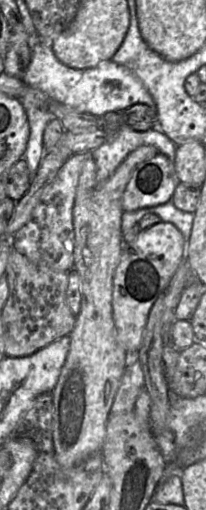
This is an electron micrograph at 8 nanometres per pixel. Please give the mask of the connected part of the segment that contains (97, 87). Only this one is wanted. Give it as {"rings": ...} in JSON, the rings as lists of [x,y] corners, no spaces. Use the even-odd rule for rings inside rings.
{"rings":[[[39,41],[31,50],[31,61],[22,79],[29,87],[38,89],[56,101],[78,112],[103,116],[108,112],[125,110],[135,104],[156,108],[155,101],[142,81],[130,69],[112,60],[98,66],[77,70],[62,64],[54,55],[51,41]]]}

